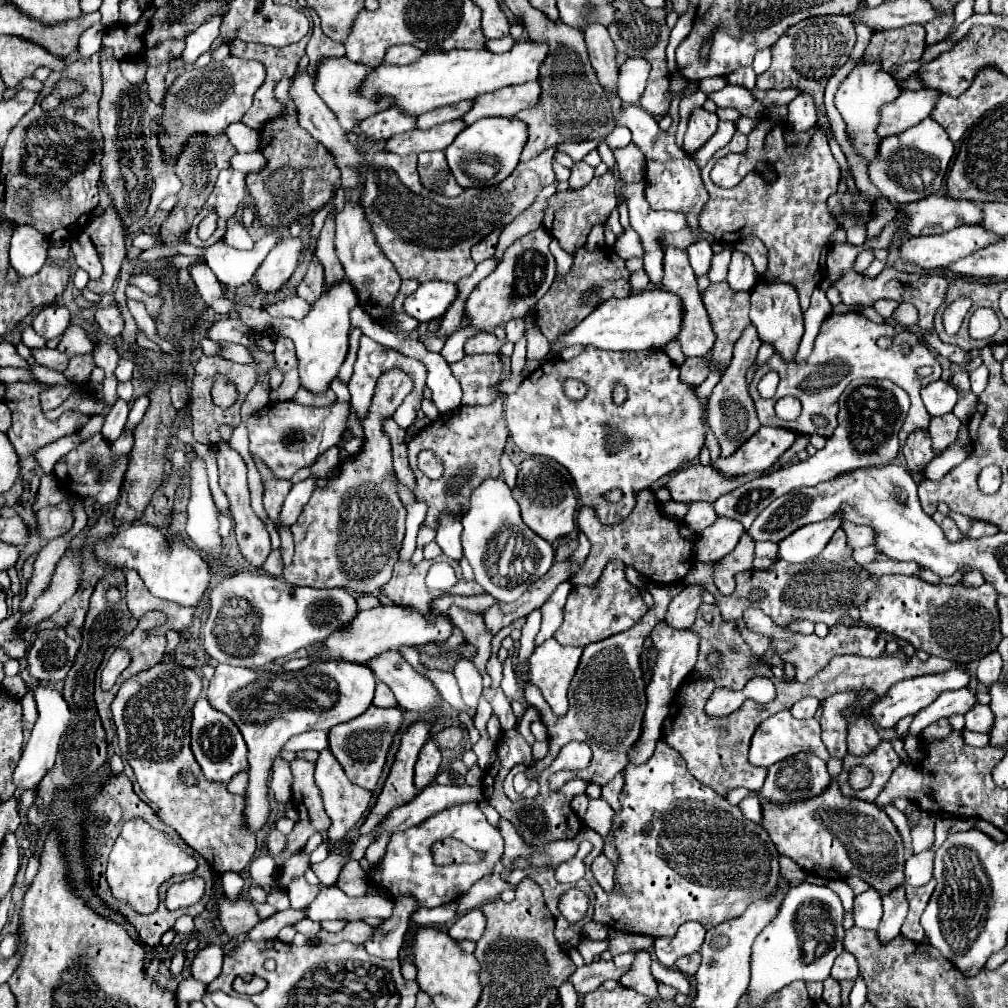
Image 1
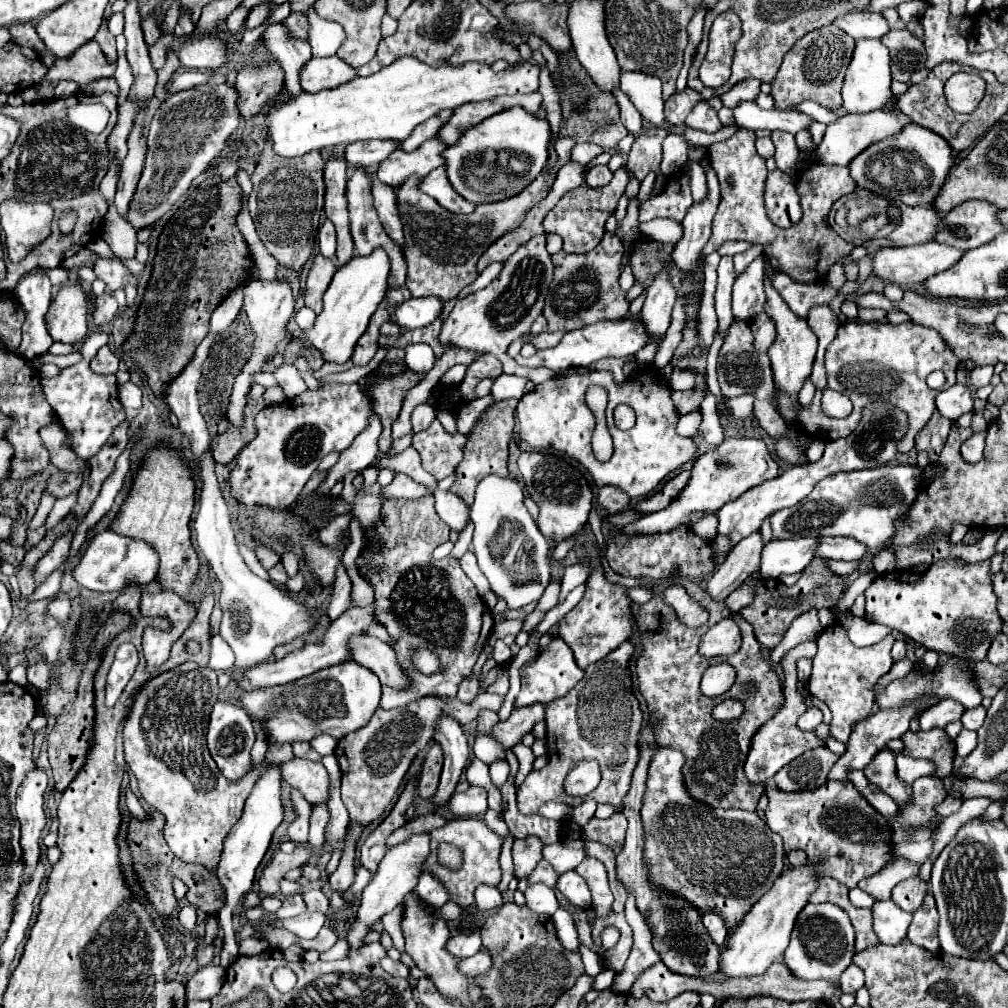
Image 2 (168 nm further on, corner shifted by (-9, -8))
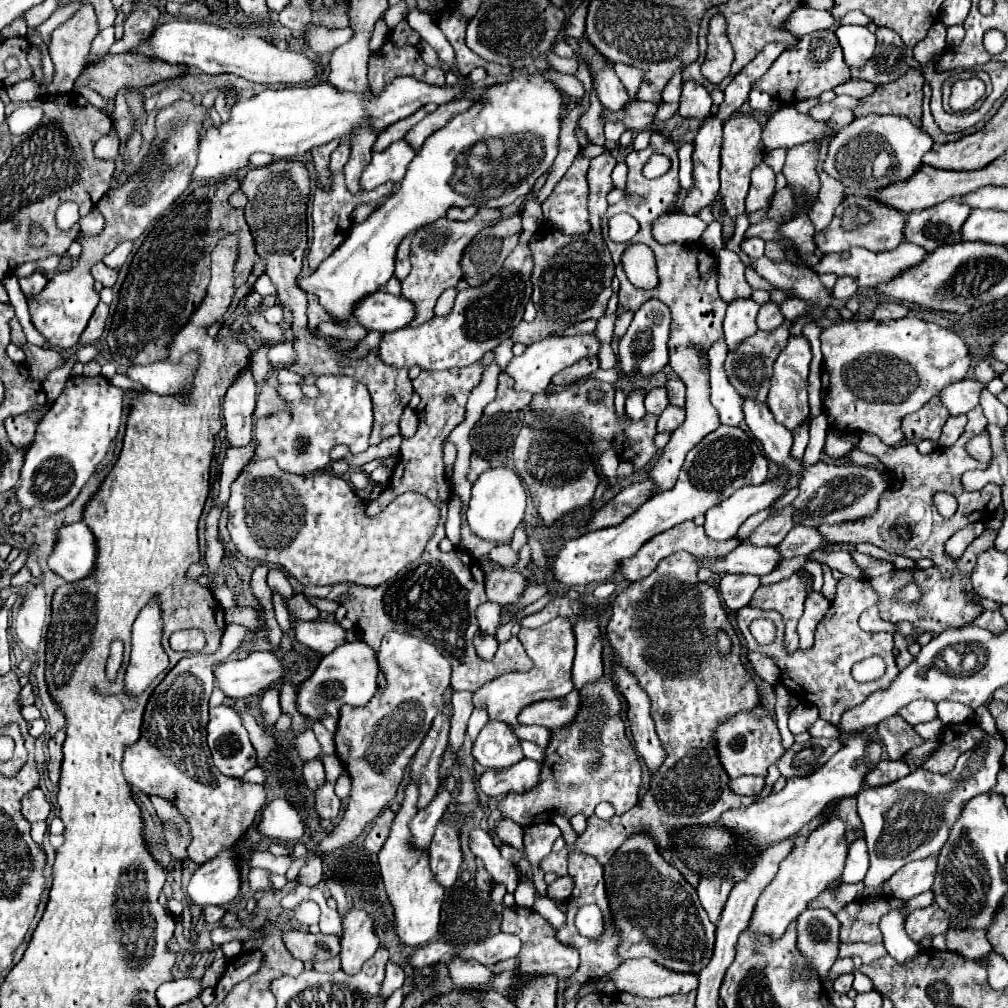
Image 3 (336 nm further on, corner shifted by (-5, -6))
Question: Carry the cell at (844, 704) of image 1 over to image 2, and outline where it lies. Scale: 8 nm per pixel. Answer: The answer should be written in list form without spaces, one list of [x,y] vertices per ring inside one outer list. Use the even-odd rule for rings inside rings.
[[[840,622],[830,624],[818,636],[818,654],[814,656],[814,668],[812,668],[812,688],[808,688],[808,692],[830,708],[832,712],[830,734],[836,740],[846,742],[852,732],[852,726],[872,714],[874,686],[884,674],[888,674],[888,670],[894,664],[890,656],[892,644],[894,644],[894,636],[888,636],[878,644],[858,648],[850,642]]]

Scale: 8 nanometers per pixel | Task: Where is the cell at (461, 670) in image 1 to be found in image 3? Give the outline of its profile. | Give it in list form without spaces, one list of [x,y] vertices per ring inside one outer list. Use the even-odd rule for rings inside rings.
[[[488,720],[488,724],[480,730],[472,744],[472,756],[478,764],[490,770],[510,768],[524,758],[518,736],[512,734],[500,720]]]

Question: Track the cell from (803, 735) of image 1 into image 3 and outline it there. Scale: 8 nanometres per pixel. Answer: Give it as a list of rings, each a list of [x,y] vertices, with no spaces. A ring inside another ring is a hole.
[[[759,704],[756,710],[750,712],[738,712],[730,720],[726,720],[726,724],[722,724],[716,730],[716,746],[720,752],[722,766],[730,778],[738,778],[746,774],[766,776],[768,768],[776,764],[786,750],[782,744],[782,736],[776,728],[772,711],[764,704]]]

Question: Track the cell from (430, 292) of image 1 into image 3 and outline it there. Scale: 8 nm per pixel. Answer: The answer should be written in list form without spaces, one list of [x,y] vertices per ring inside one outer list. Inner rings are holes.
[[[380,290],[374,292],[374,296],[366,296],[366,300],[354,308],[354,318],[364,328],[386,334],[408,326],[416,318],[416,308],[410,300]]]

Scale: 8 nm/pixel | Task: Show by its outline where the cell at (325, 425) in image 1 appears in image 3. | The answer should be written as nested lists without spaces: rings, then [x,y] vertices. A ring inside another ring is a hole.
[[[318,376],[316,386],[320,390],[318,398],[296,400],[286,412],[276,412],[274,416],[264,416],[256,422],[256,448],[248,464],[272,458],[288,474],[310,476],[330,464],[328,452],[336,444],[348,446],[352,454],[360,454],[368,448],[372,430],[372,400],[368,390],[348,376]]]

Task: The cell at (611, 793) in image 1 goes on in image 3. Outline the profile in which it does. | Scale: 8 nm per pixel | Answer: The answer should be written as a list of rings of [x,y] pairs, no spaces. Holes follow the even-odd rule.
[[[630,836],[604,866],[606,892],[616,926],[620,928],[618,954],[622,960],[650,958],[674,972],[698,974],[712,956],[716,926],[700,906],[696,888],[668,864],[650,836]]]

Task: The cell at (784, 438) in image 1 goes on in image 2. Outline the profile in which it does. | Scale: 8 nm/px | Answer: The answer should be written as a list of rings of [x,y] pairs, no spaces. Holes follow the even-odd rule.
[[[742,436],[724,438],[724,442],[720,446],[712,448],[696,458],[696,462],[690,470],[688,484],[664,510],[646,514],[620,530],[626,536],[636,536],[636,534],[658,534],[658,532],[670,532],[670,530],[682,528],[690,520],[690,514],[716,512],[726,502],[736,500],[740,494],[744,494],[752,486],[758,486],[776,476],[778,476],[778,464],[770,456],[770,450],[762,440],[742,438]]]

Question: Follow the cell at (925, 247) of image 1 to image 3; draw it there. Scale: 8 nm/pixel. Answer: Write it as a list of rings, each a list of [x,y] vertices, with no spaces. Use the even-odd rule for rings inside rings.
[[[902,242],[898,248],[894,250],[886,250],[886,252],[870,252],[866,248],[850,248],[848,258],[844,256],[834,256],[834,254],[826,254],[820,264],[814,266],[814,270],[818,274],[836,274],[836,276],[852,276],[856,278],[860,288],[870,288],[876,284],[884,284],[886,280],[894,280],[894,276],[900,276],[902,272],[906,272],[906,268],[914,268],[914,264],[922,264],[922,260],[926,260],[928,250],[924,250],[918,244],[910,244],[910,242]]]

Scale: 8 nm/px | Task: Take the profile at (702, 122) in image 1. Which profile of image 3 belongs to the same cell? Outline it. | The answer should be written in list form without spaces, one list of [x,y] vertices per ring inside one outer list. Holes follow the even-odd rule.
[[[684,82],[682,96],[680,96],[680,110],[678,110],[678,114],[684,120],[688,118],[706,120],[710,116],[710,106],[712,106],[712,98],[702,84]]]

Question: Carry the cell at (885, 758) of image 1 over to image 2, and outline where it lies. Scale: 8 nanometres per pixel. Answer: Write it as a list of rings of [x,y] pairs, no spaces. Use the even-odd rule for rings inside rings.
[[[904,754],[896,756],[896,766],[898,766],[898,776],[904,782],[914,782],[920,776],[930,776],[936,770],[936,764],[926,758],[910,758]]]

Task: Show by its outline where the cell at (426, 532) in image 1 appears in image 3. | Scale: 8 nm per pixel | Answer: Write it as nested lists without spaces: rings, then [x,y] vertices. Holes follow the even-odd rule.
[[[454,496],[450,502],[448,502],[448,516],[446,516],[446,536],[452,544],[458,544],[460,540],[460,498]]]

